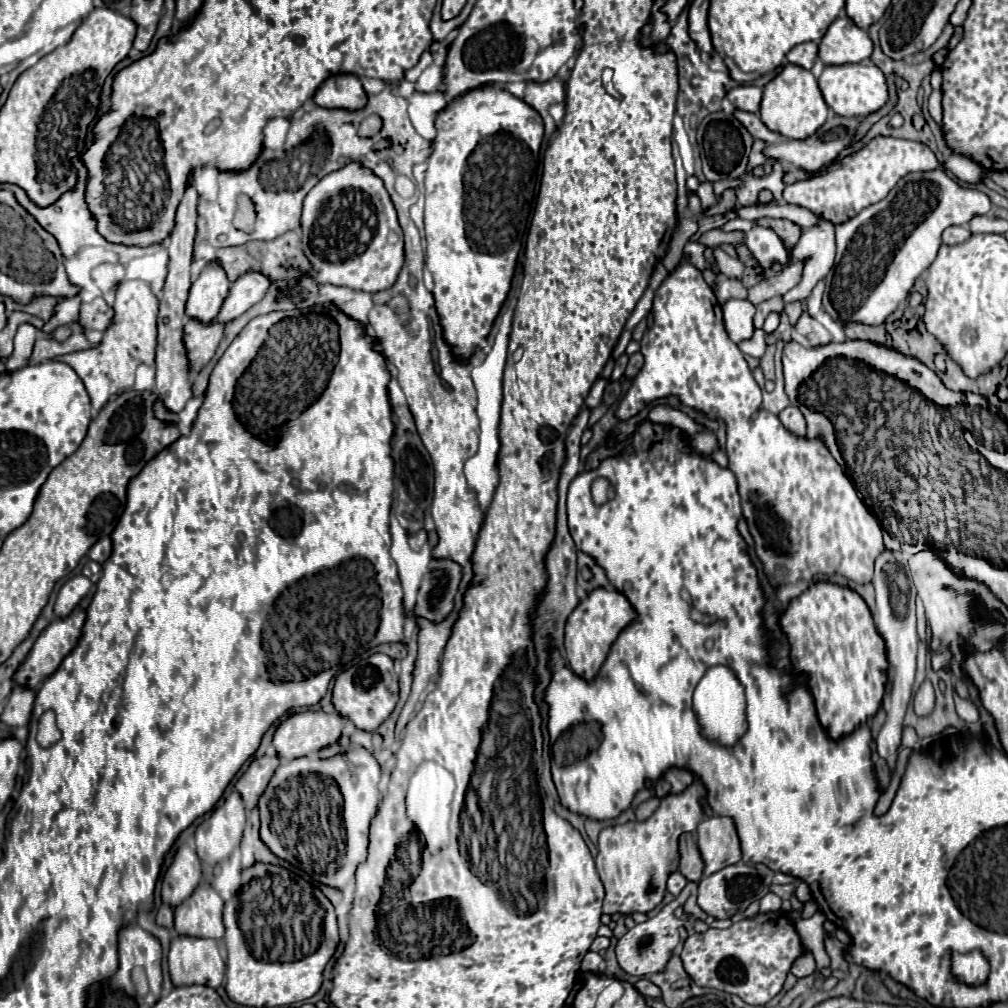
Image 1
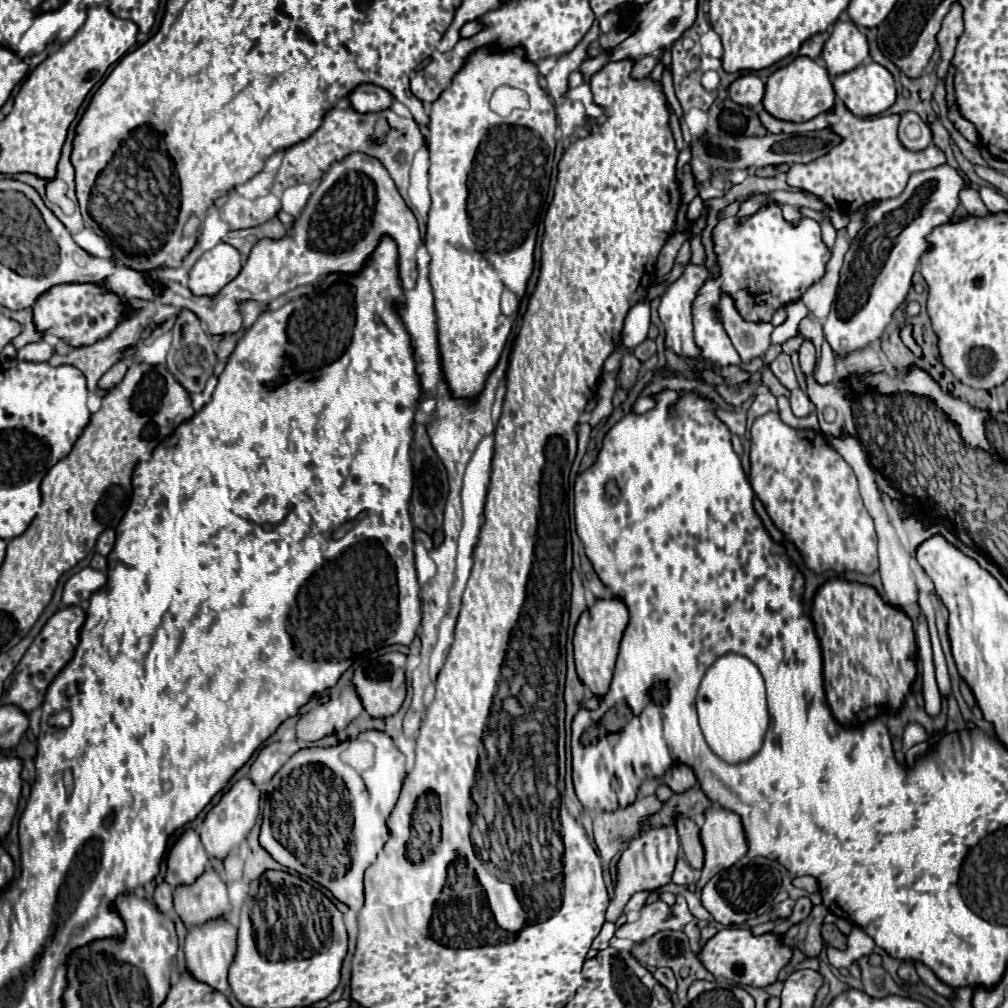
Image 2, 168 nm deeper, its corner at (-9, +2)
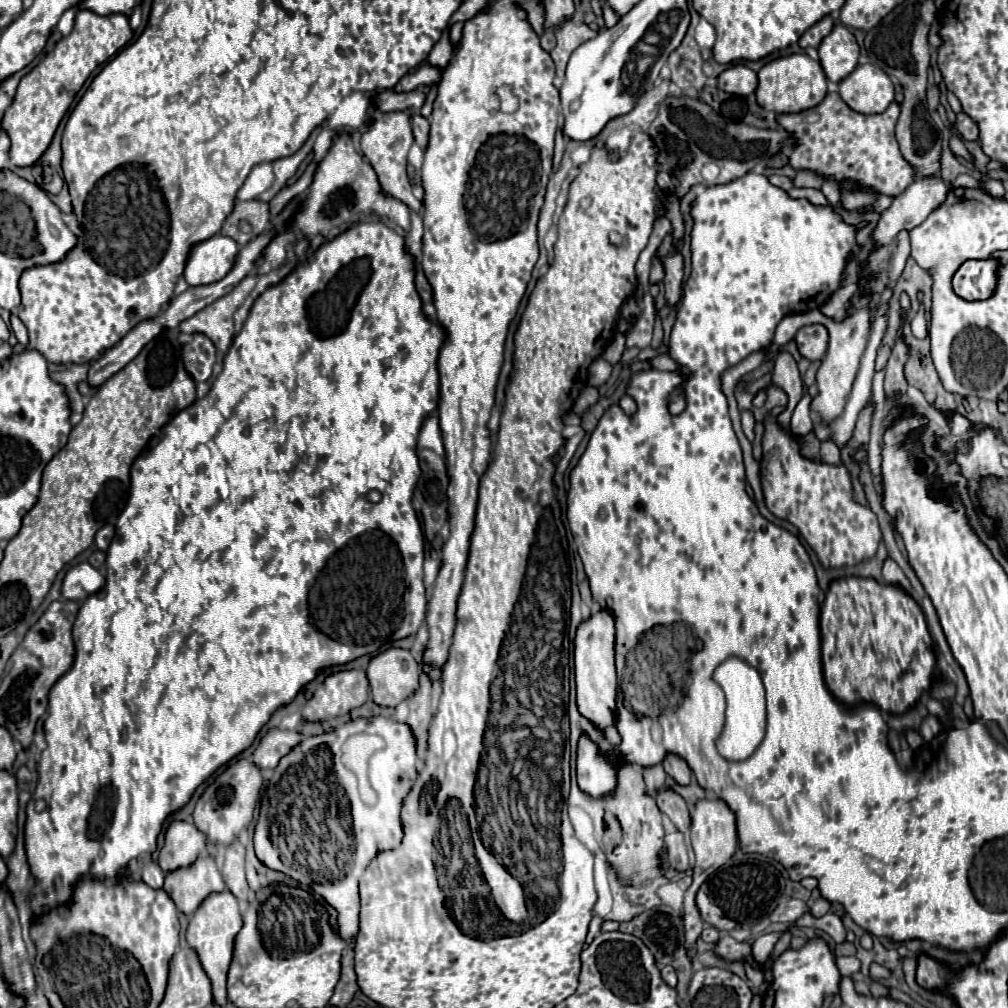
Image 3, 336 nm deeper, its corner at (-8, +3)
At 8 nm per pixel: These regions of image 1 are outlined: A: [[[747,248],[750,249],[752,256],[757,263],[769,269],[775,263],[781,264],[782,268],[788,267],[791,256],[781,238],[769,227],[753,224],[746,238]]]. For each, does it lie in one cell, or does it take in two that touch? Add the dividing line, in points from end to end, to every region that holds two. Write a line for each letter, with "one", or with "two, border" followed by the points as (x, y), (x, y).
A: one

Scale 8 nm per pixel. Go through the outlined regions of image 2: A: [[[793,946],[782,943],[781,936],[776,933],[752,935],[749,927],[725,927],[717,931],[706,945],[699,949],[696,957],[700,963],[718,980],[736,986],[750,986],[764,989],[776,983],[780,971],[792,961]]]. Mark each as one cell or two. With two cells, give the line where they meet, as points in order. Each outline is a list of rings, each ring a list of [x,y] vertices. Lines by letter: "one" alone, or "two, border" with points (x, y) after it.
A: one

